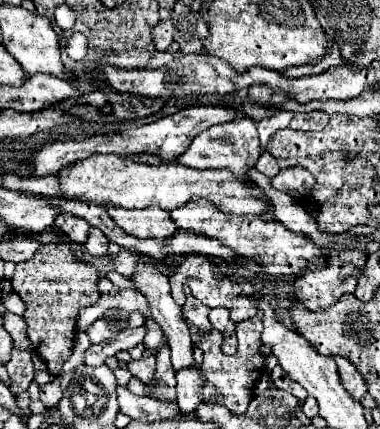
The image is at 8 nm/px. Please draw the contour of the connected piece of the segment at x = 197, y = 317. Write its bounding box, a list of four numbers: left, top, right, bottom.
[183,290,213,334]

